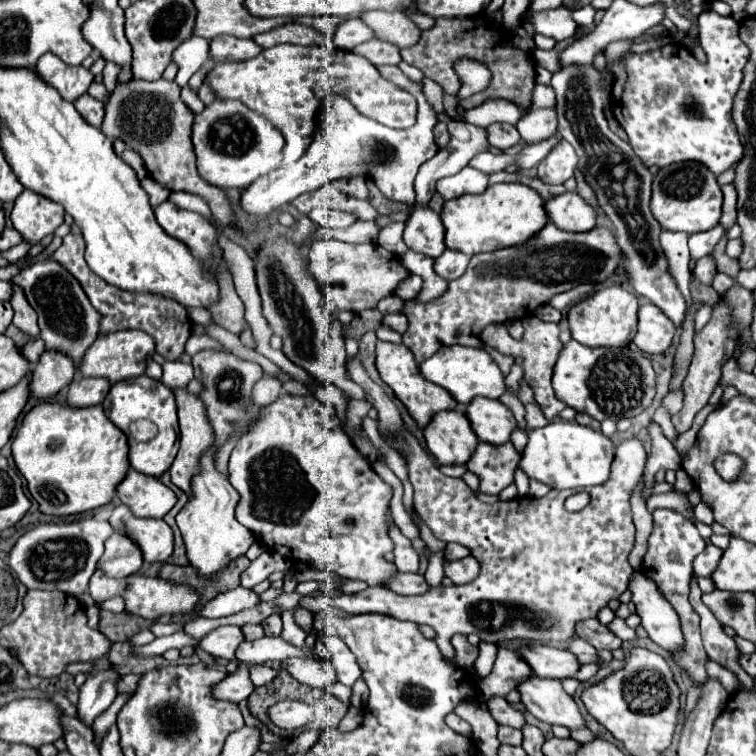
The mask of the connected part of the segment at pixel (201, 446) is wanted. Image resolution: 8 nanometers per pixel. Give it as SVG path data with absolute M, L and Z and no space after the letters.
M174 390L174 394L180 418L180 450L170 468L170 476L172 482L188 494L190 478L198 470L198 458L214 442L214 432L198 396L188 390Z

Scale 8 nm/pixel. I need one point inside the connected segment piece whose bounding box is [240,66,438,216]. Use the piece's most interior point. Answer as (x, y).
(345, 144)

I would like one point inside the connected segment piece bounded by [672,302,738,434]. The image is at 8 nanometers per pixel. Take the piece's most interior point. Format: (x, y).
(714, 343)

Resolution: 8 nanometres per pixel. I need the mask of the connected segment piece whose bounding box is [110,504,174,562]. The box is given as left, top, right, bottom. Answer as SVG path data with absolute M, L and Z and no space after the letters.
M116 506L110 516L110 524L116 532L122 532L144 552L146 562L166 562L174 548L174 536L164 520L138 518L126 506Z

